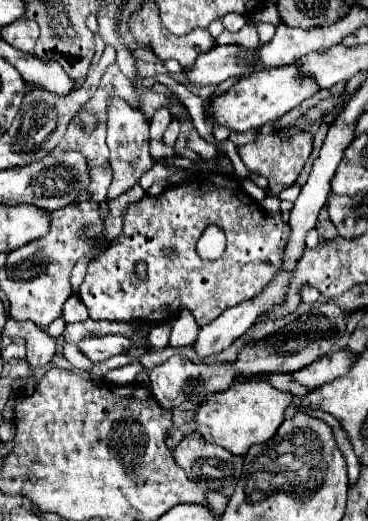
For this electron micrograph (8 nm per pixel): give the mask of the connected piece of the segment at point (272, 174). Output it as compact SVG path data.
M265 125L261 129L261 133L257 135L257 141L243 145L239 149L239 155L241 155L243 163L247 165L247 169L251 173L267 177L269 179L269 191L273 195L279 195L279 191L283 191L285 187L293 185L297 181L297 177L299 177L311 149L313 149L313 137L309 133L293 135L293 141L283 141L271 125Z

